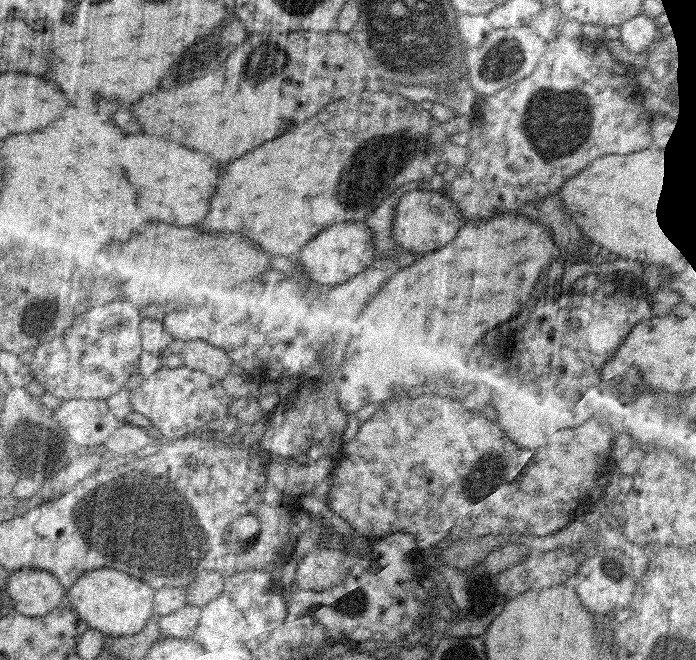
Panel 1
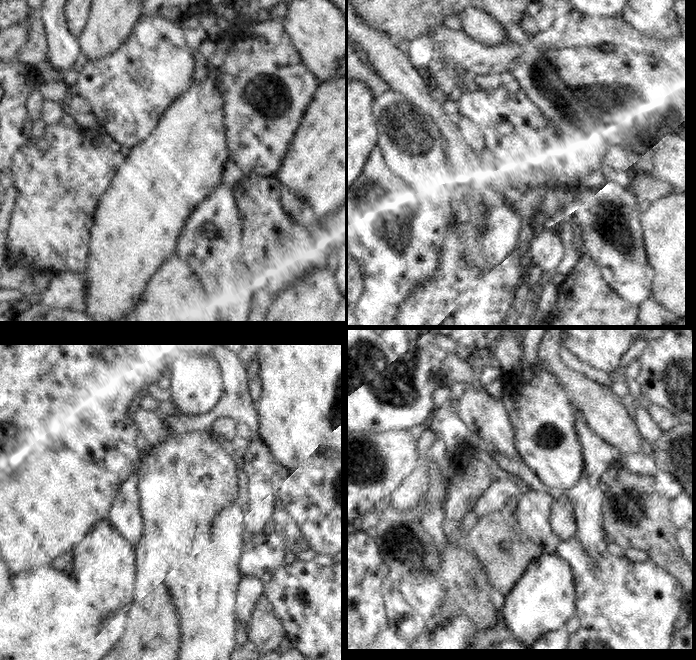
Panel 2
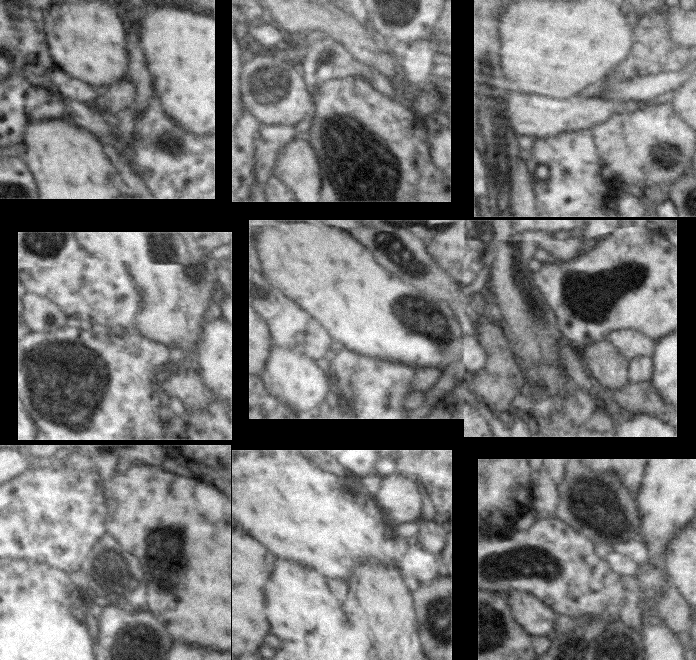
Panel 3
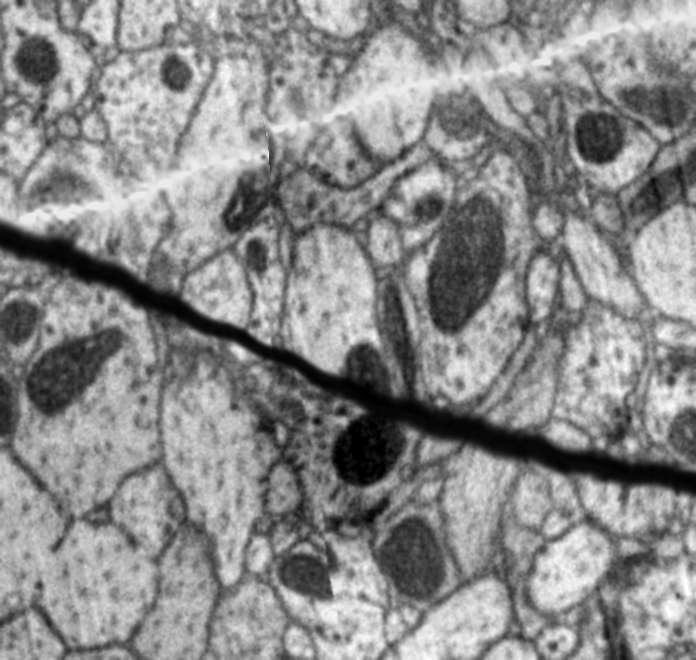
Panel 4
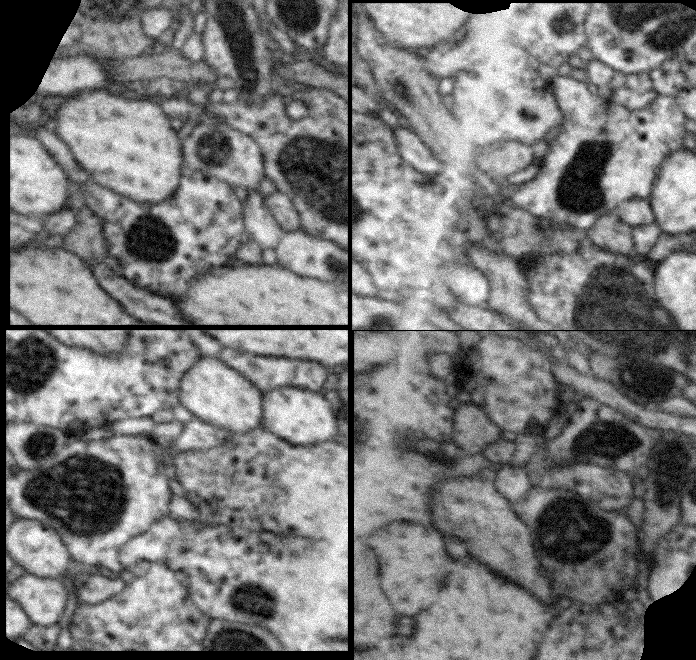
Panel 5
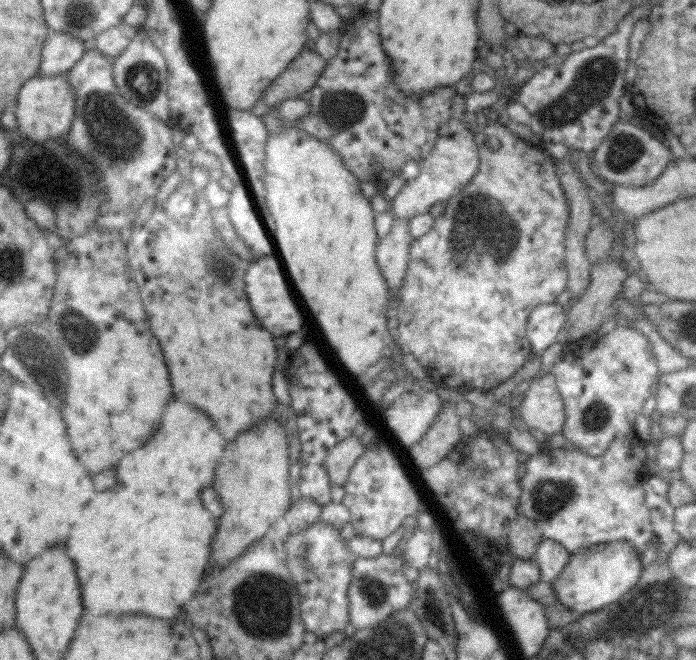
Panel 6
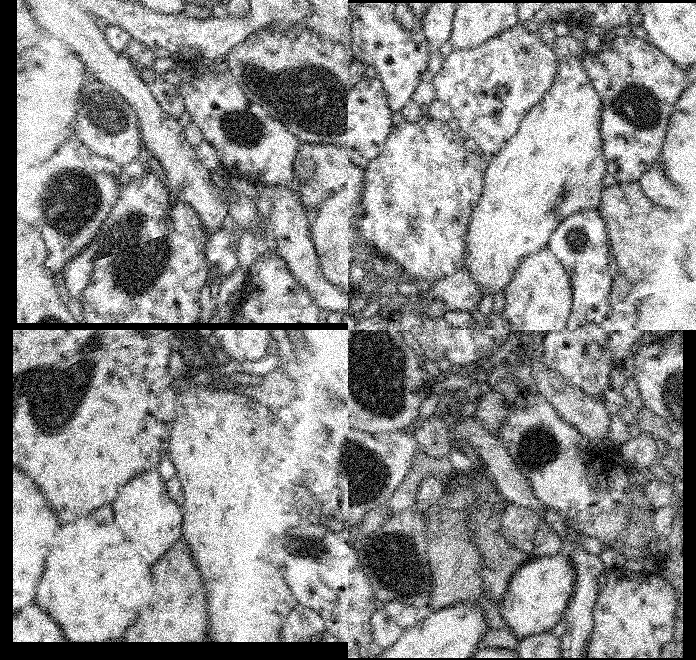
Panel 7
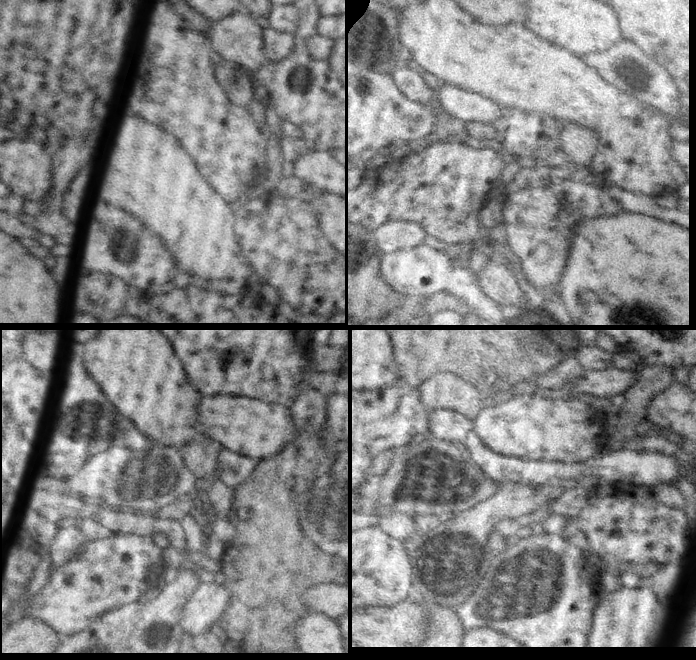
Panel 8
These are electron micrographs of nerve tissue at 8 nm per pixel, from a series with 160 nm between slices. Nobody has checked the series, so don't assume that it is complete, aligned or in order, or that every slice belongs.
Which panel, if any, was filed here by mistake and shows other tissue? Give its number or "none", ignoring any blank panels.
none

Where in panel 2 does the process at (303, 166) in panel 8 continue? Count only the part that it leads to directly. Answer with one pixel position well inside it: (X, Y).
(64, 48)

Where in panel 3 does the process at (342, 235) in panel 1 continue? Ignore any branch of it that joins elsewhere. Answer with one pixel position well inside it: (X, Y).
(295, 379)

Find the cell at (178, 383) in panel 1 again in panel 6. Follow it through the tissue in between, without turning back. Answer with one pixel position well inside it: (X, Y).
(383, 491)

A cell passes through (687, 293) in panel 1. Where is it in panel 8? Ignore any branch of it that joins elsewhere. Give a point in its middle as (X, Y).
(256, 429)

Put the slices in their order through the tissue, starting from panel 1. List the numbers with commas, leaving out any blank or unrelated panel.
1, 6, 5, 3, 4, 7, 2, 8

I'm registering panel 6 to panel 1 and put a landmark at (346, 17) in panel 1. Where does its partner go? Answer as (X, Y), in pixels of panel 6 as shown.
(55, 230)

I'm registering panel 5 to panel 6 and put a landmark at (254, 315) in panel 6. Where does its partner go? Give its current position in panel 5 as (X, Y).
(300, 432)

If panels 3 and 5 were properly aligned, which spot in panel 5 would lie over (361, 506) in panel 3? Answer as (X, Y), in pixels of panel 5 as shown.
(438, 467)

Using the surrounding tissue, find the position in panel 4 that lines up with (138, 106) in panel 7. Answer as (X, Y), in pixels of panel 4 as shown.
(483, 110)

